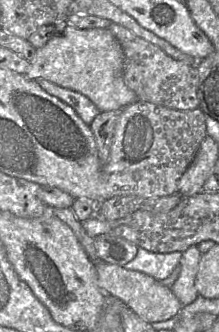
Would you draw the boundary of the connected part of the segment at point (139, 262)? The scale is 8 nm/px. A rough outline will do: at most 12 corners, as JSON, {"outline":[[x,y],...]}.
{"outline":[[138,247],[123,267],[157,281],[180,264],[181,252],[153,253]]}

